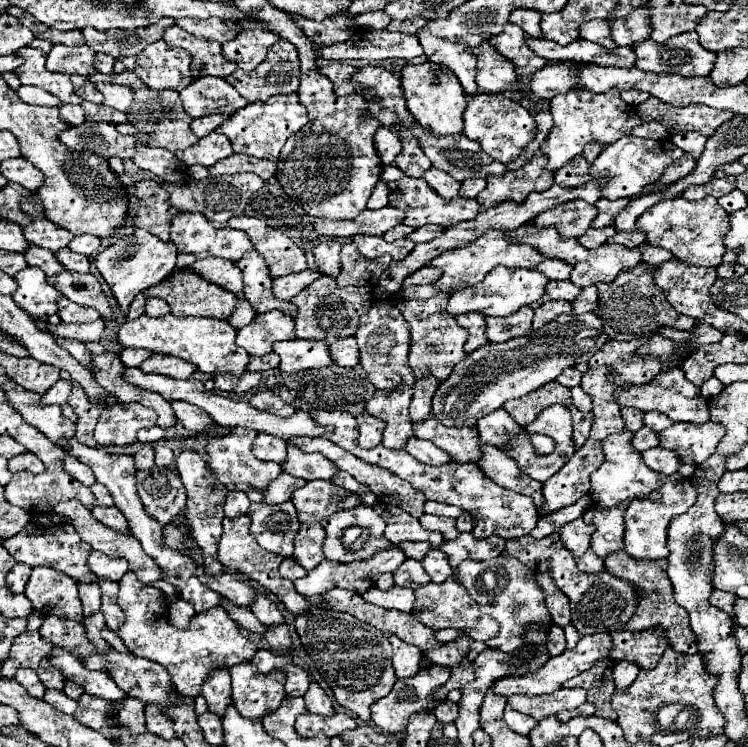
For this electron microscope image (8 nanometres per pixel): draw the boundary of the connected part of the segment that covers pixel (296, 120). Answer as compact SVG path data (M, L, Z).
M288 93L288 95L270 97L268 101L248 103L244 109L232 113L228 121L224 121L216 131L232 141L236 153L246 153L262 159L278 159L278 153L284 147L286 139L306 123L308 123L308 115L304 105L298 101L296 93Z

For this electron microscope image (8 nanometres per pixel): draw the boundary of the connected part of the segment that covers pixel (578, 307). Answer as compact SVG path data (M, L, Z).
M596 285L584 287L582 293L576 297L576 301L572 301L572 313L580 315L580 313L594 311L596 303L598 303L598 289L596 289Z

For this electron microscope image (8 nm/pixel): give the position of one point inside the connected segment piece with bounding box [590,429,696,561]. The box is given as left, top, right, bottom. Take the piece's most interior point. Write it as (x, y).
(623, 476)

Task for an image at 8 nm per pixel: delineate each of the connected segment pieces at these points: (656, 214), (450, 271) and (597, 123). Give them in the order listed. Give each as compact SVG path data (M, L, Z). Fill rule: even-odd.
M712 195L700 199L700 201L688 201L682 197L664 199L646 209L638 221L636 227L646 233L646 241L654 247L662 247L674 255L674 259L684 261L688 265L696 267L718 267L722 263L724 253L724 233L730 229L728 213L716 203Z
M490 231L486 235L482 235L480 239L476 239L474 243L468 243L464 247L458 247L458 249L452 249L452 251L444 251L440 257L432 259L430 267L436 267L440 269L440 279L436 279L432 283L434 289L438 291L444 291L444 293L454 293L458 289L466 289L466 287L472 287L476 283L480 283L484 279L484 273L492 271L494 267L498 265L504 265L504 267L514 267L514 269L536 269L538 273L544 273L548 279L568 279L570 277L570 271L572 271L572 265L560 261L560 259L548 259L548 257L542 257L534 247L530 245L512 245L504 239L504 233L502 231Z
M582 89L566 95L556 95L550 101L550 113L554 117L554 127L542 143L542 151L548 155L546 169L554 172L576 155L582 155L586 143L596 141L602 145L610 145L620 137L630 135L632 129L642 123L636 109L632 105L624 105L618 89L610 89L608 93L588 93L588 89Z

